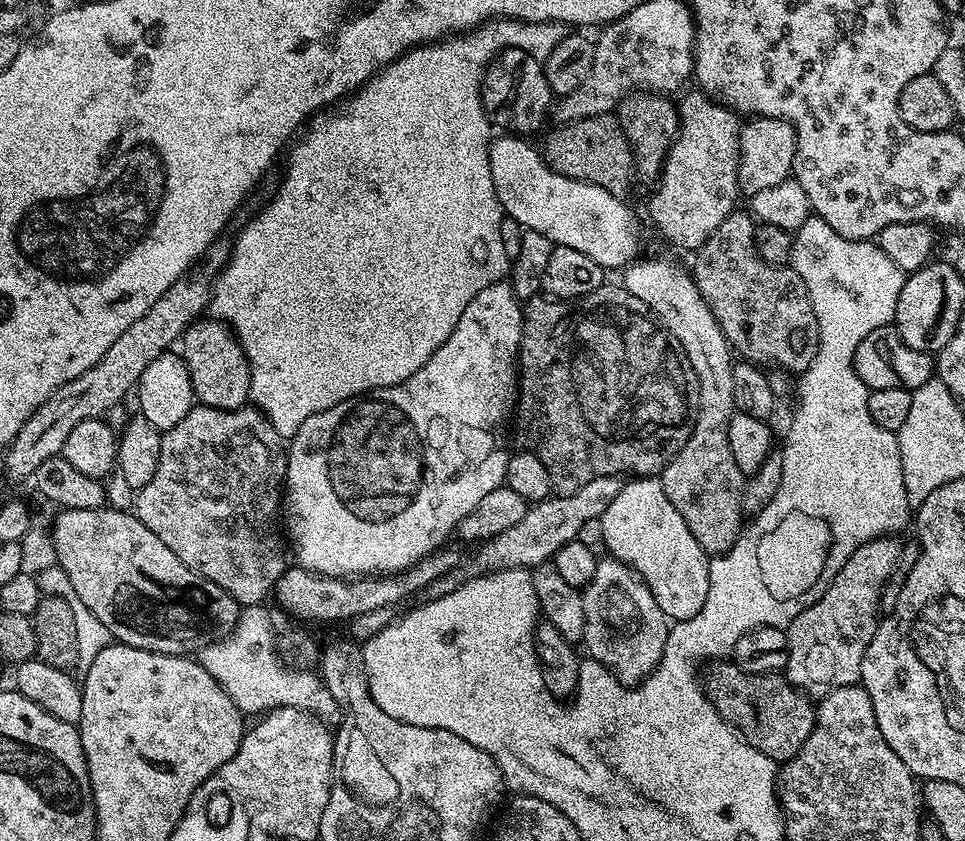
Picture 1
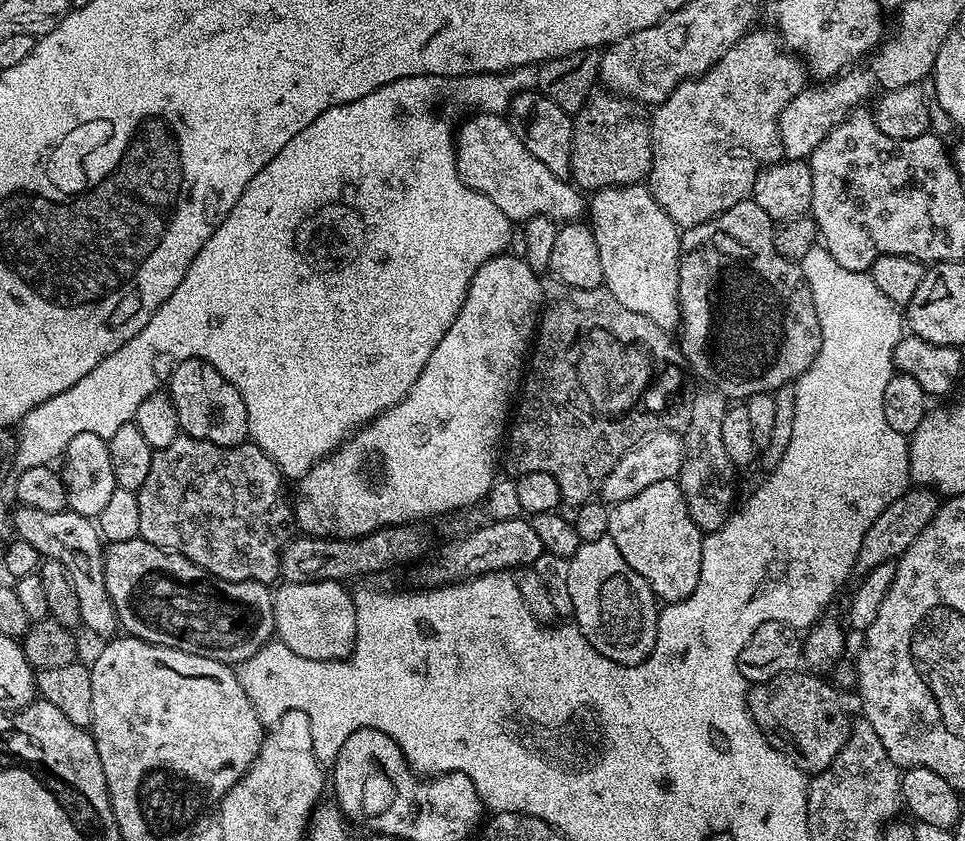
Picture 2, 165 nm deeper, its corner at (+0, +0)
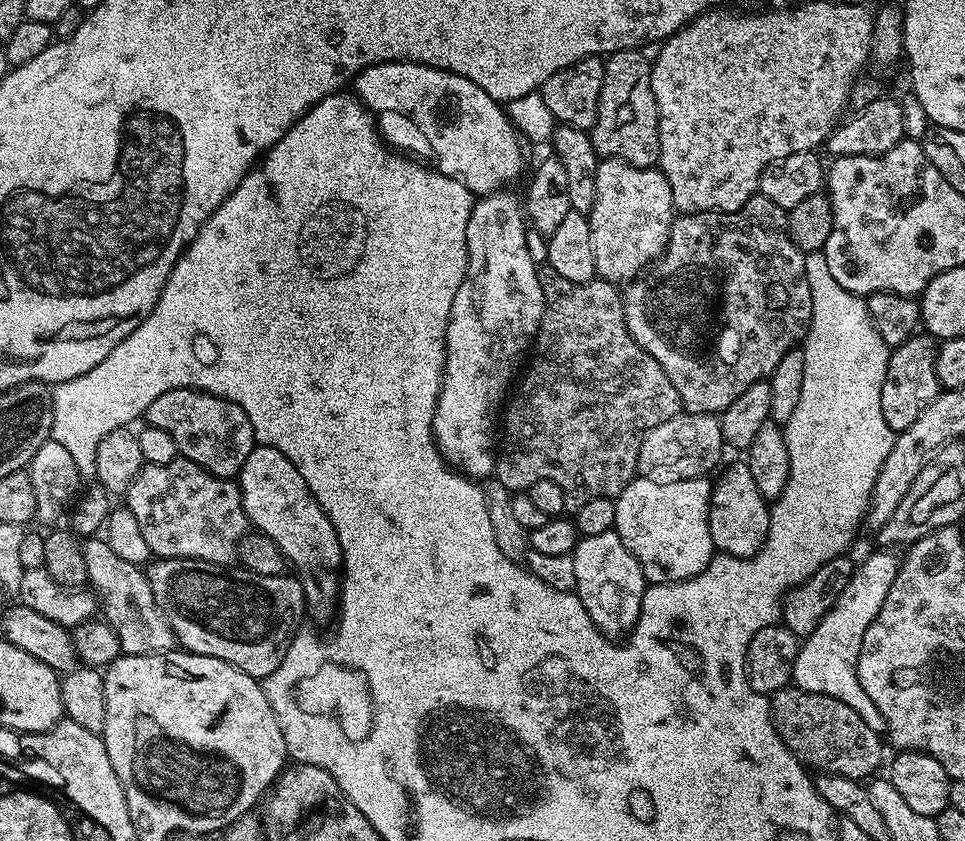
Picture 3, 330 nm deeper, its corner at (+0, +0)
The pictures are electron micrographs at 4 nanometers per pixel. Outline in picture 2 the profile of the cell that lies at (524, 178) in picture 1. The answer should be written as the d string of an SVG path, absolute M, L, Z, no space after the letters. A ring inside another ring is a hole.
M482 112L472 114L454 136L456 169L464 183L476 192L486 194L497 212L513 222L523 222L535 216L548 216L557 222L576 222L585 215L586 200L575 183L556 176L538 158L526 150L520 136L514 134L511 123L503 115Z

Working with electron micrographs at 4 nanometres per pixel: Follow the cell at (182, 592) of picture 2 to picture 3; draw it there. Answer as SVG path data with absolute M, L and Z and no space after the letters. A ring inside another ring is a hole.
M153 559L150 564L150 579L156 604L170 622L177 645L183 651L222 658L222 662L230 662L255 680L263 681L265 676L272 676L274 670L280 668L280 659L292 643L300 611L305 611L306 608L306 588L292 576L277 574L259 577L243 570L236 570L231 576L226 569L220 567L219 563L211 564L205 560Z

